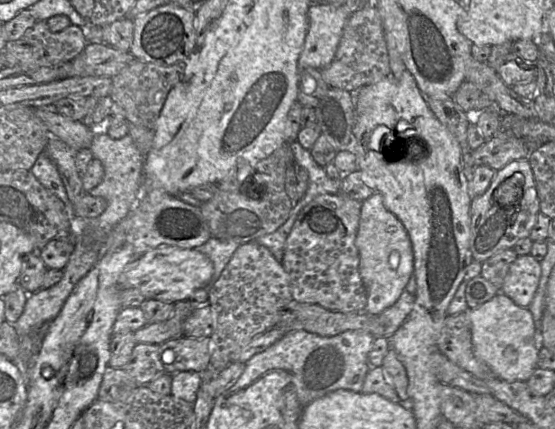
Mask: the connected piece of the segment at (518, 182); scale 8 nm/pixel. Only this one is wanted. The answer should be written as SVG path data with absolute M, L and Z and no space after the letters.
M528 158L513 160L500 170L497 170L488 189L482 195L471 200L469 246L473 260L483 263L499 251L513 248L519 240L528 237L539 211L539 199Z

